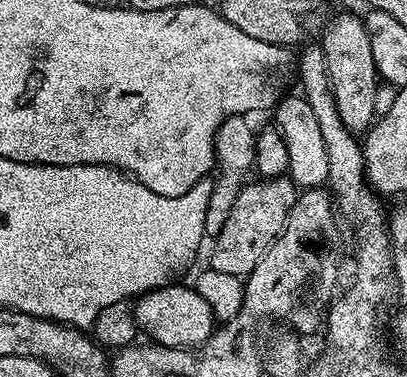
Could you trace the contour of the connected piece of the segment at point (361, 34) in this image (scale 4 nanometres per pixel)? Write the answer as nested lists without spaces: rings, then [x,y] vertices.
[[[336,16],[327,25],[320,46],[328,65],[330,88],[336,97],[336,109],[340,109],[340,121],[344,121],[346,128],[355,133],[369,131],[376,119],[373,106],[380,80],[372,61],[372,45],[363,16]]]

